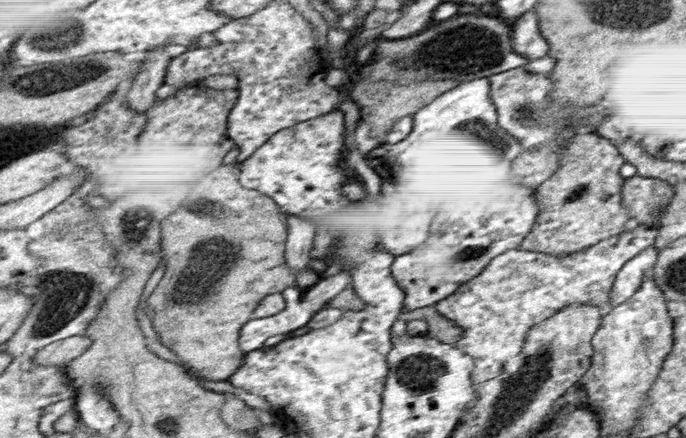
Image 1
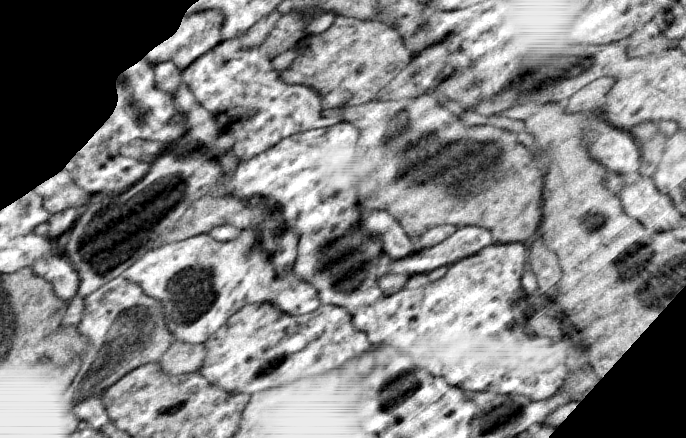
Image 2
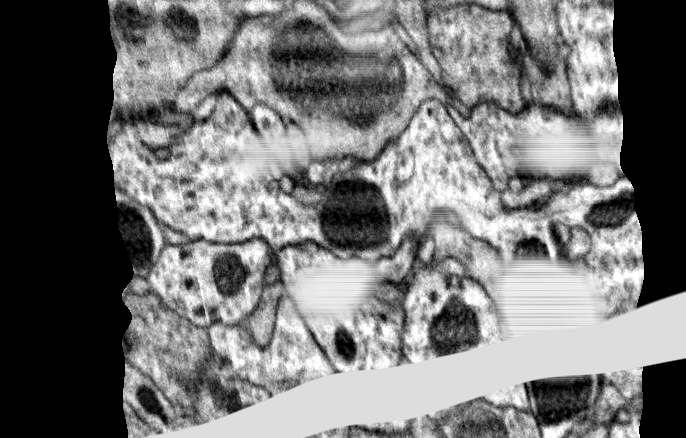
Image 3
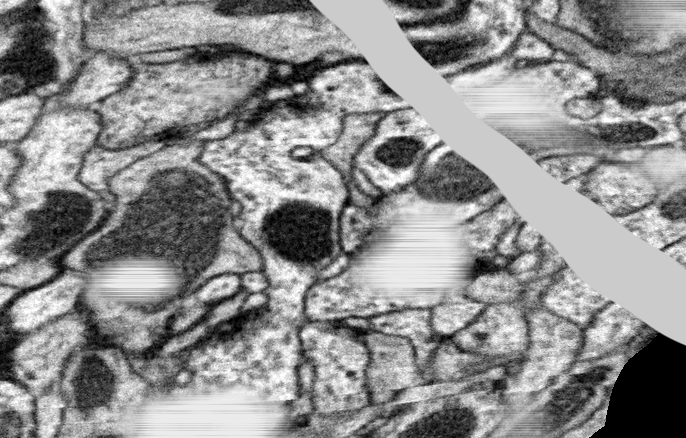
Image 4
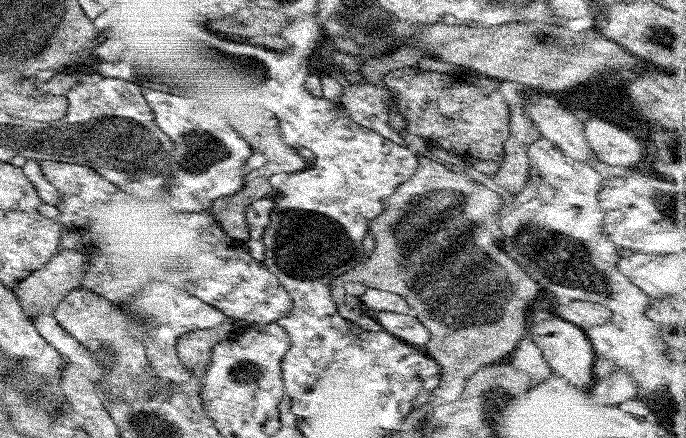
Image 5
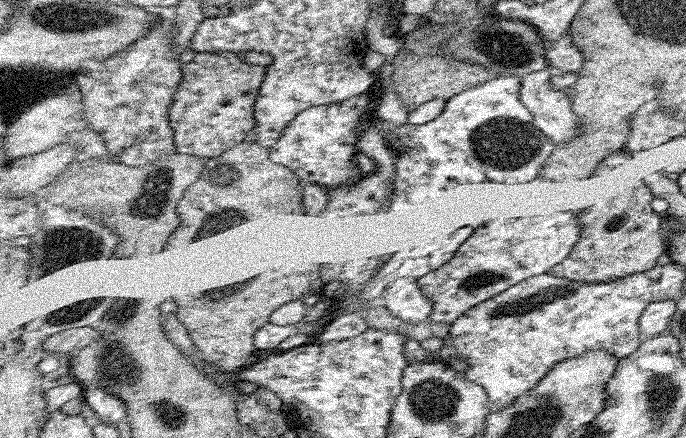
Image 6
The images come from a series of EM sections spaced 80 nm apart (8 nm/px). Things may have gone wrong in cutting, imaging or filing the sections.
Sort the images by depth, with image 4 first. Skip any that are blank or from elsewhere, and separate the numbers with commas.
4, 5, 3, 2, 1, 6

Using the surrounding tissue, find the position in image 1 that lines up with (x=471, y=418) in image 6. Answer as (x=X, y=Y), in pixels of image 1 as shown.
(x=458, y=390)

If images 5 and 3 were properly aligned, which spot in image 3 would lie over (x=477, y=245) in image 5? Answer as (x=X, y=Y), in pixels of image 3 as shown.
(x=347, y=50)

